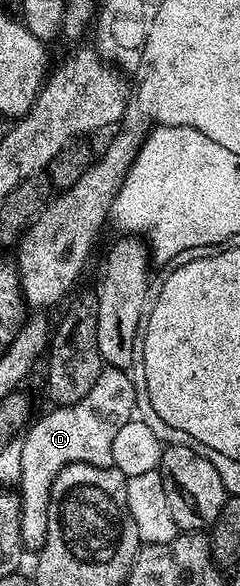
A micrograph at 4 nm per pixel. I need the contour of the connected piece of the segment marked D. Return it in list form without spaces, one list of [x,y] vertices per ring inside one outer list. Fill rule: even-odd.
[[[102,367],[99,378],[79,402],[54,407],[42,420],[34,419],[24,433],[21,470],[21,548],[39,550],[45,545],[49,517],[49,491],[55,478],[69,464],[90,464],[96,468],[112,465],[111,446],[115,434],[135,416],[134,377],[124,368]]]

